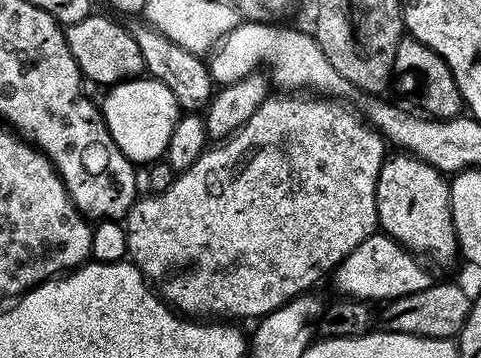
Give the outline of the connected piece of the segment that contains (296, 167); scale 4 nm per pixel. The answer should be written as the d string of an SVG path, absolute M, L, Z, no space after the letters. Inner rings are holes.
M276 93L265 99L263 105L254 113L254 117L250 117L227 139L205 149L198 157L198 161L194 161L190 169L179 172L165 191L137 198L132 208L128 210L124 223L127 258L140 270L145 280L154 284L155 290L175 310L188 317L231 317L233 320L256 321L260 316L268 315L296 295L311 292L315 288L312 286L327 271L328 274L335 272L336 266L353 249L362 245L366 237L375 235L378 231L376 186L378 173L386 158L386 150L384 151L386 140L375 127L366 122L365 116L357 108L356 111L347 102L331 97L313 97L308 93Z

